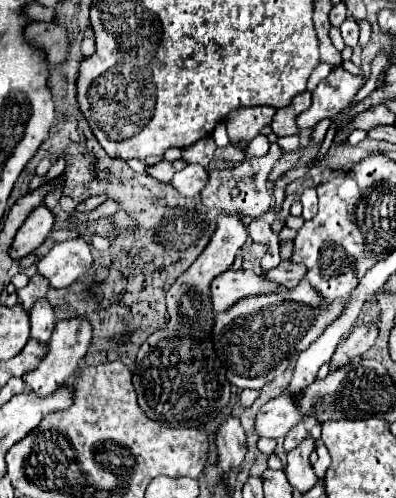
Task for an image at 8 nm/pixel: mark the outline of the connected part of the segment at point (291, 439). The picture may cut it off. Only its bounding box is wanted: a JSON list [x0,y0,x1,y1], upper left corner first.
[283,424,307,452]

